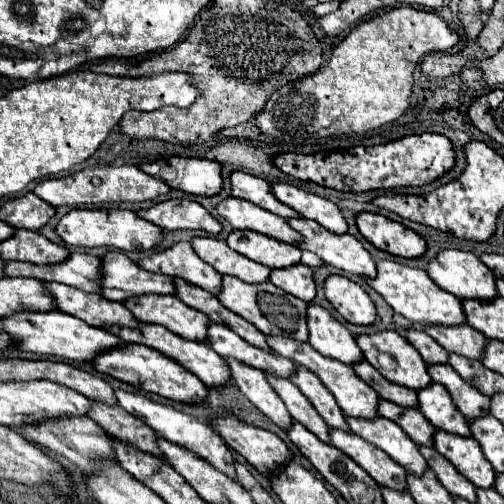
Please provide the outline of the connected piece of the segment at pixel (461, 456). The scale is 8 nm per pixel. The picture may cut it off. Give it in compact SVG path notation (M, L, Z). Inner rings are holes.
M437 429L433 435L433 445L473 485L483 487L483 489L493 487L495 471L491 469L491 463L483 457L479 443L473 437L457 437L457 435Z

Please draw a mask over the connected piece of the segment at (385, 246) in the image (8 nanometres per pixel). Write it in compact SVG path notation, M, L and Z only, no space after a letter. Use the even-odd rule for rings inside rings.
M357 213L355 221L359 233L381 251L401 257L419 257L425 253L423 237L385 215Z

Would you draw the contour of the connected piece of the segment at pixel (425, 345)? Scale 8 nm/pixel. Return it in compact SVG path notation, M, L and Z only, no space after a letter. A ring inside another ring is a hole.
M407 329L407 341L421 353L421 357L425 359L425 363L447 363L449 353L437 343L433 341L425 331L419 329Z

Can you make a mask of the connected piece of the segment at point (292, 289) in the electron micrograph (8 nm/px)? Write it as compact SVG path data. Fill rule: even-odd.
M291 265L287 269L271 269L269 281L279 289L311 303L315 297L315 283L311 269L307 265Z

